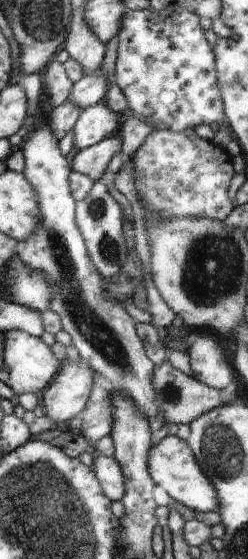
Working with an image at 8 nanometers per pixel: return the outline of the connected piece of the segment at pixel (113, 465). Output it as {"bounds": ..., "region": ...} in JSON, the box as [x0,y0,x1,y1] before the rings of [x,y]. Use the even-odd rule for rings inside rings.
{"bounds":[92,454,127,502],"region":[[[100,454],[94,459],[92,469],[107,497],[112,499],[112,502],[122,501],[127,492],[127,486],[125,486],[124,470],[117,458]]]}

